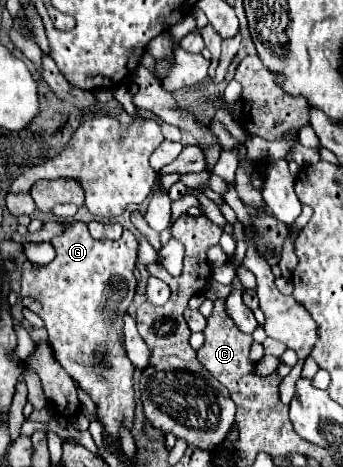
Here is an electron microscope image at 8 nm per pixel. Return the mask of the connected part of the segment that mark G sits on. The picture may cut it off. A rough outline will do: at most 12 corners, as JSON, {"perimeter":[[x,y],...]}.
{"perimeter":[[86,223],[22,267],[62,369],[118,443],[132,427],[122,341],[138,241]]}

